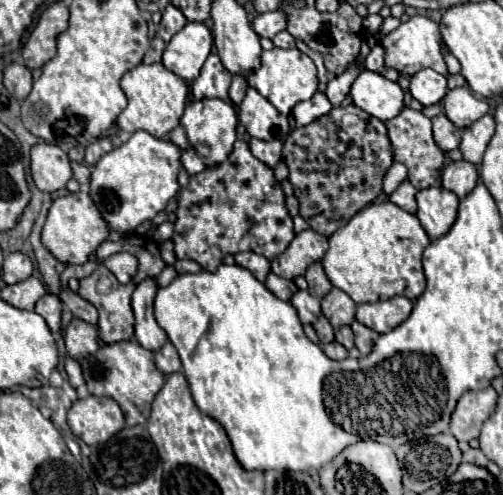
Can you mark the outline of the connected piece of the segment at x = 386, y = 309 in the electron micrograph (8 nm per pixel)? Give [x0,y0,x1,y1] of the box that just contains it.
[356,297,412,333]

